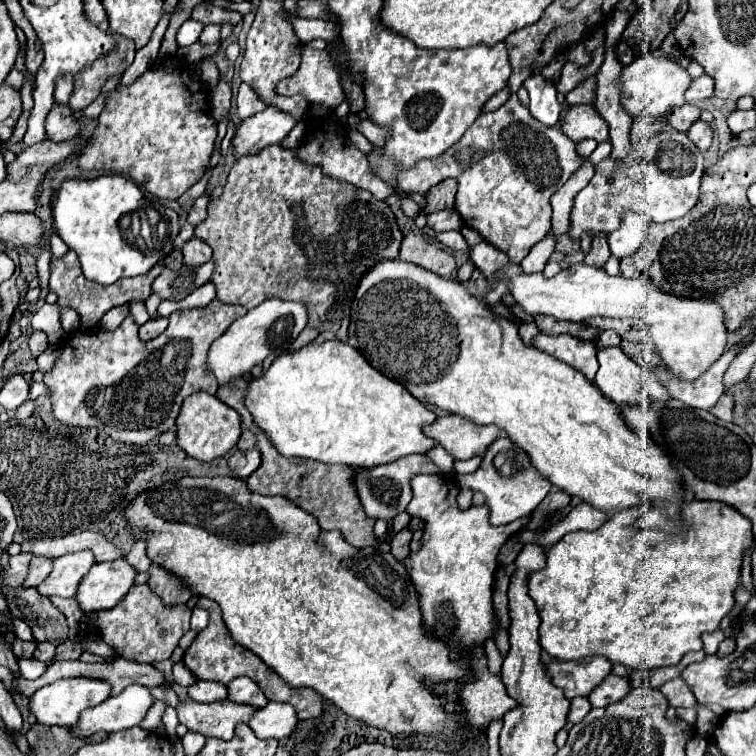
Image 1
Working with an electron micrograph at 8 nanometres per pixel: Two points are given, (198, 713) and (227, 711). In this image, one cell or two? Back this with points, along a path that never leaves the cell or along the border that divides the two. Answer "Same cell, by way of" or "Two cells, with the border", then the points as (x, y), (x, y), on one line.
Same cell, by way of (212, 712)

